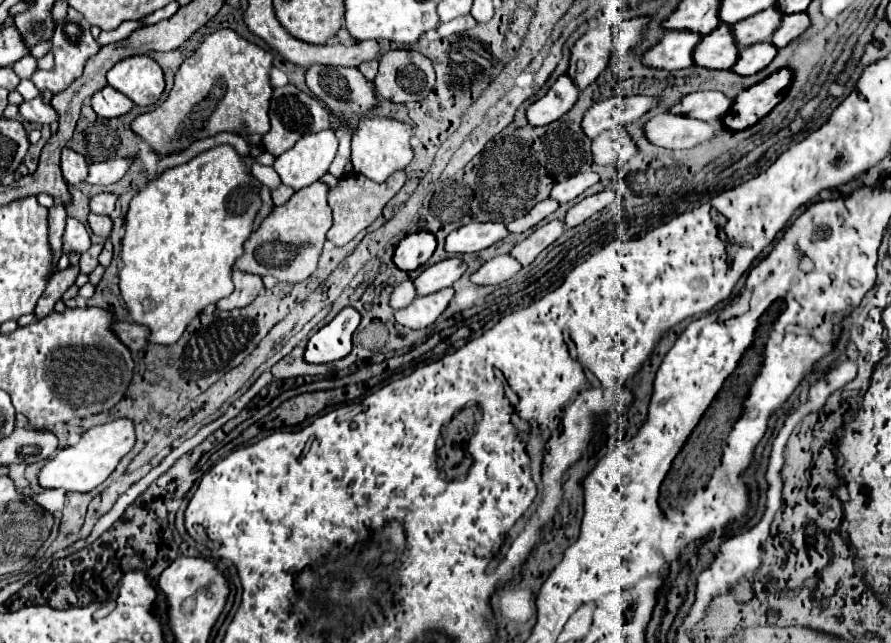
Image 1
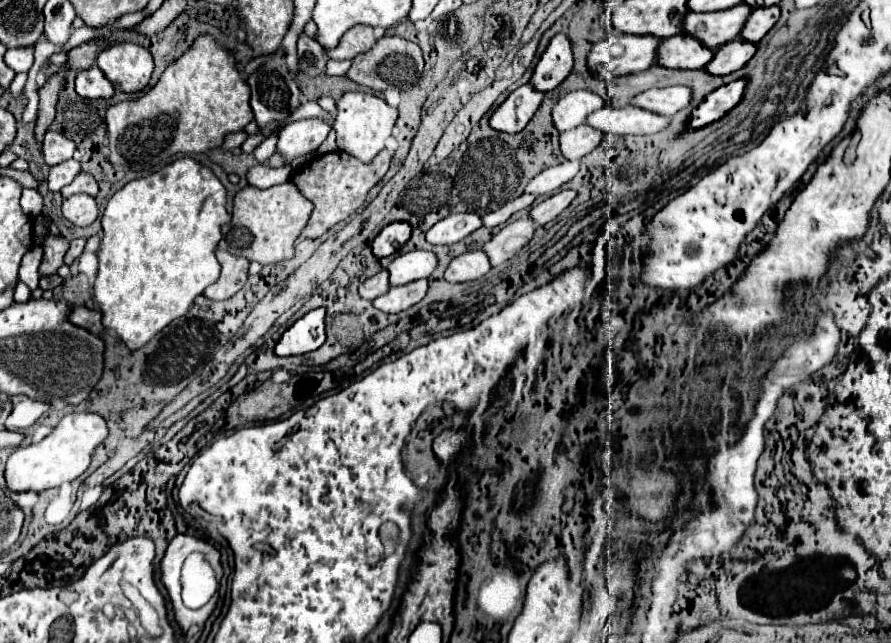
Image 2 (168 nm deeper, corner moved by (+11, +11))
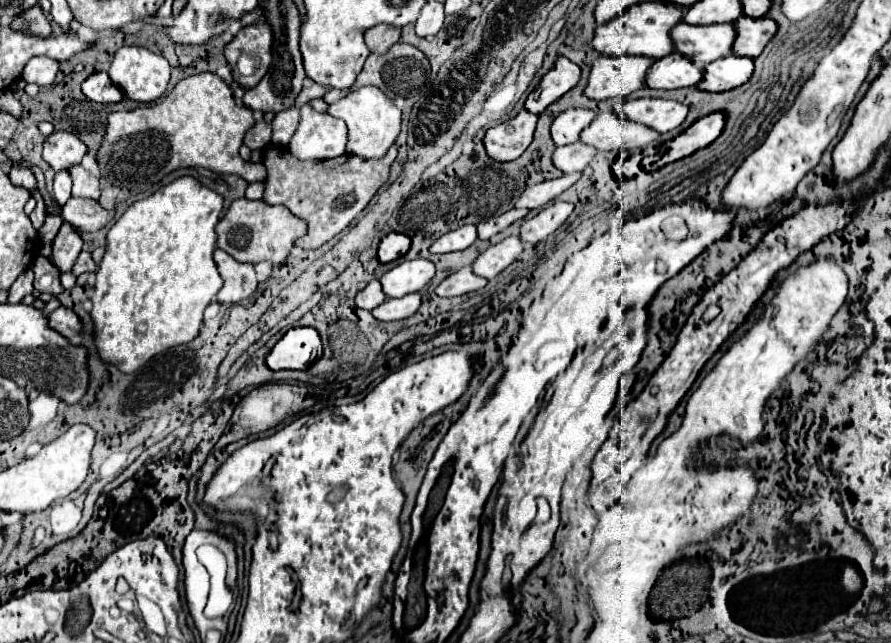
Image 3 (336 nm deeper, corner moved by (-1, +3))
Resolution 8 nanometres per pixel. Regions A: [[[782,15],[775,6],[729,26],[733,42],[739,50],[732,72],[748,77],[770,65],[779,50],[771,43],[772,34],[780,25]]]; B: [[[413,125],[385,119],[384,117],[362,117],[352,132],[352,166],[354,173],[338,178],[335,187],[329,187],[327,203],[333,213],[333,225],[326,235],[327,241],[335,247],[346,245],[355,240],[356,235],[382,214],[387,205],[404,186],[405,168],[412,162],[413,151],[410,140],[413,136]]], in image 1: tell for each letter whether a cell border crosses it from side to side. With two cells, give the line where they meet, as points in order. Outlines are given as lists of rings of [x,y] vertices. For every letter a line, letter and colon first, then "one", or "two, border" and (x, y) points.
A: two, border (770, 42), (749, 44), (738, 49)
B: two, border (404, 170), (395, 170), (381, 182), (376, 182), (360, 172), (354, 172)

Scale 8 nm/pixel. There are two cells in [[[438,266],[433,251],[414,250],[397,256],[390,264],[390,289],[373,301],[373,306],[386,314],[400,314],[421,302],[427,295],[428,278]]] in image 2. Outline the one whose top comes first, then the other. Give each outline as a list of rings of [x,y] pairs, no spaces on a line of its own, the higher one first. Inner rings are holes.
[[[414,250],[397,256],[390,264],[390,287],[404,286],[420,279],[428,279],[438,266],[438,256],[433,251]]]
[[[420,279],[404,286],[390,287],[387,294],[382,294],[373,301],[373,306],[386,314],[400,314],[421,302],[427,295],[428,279]]]

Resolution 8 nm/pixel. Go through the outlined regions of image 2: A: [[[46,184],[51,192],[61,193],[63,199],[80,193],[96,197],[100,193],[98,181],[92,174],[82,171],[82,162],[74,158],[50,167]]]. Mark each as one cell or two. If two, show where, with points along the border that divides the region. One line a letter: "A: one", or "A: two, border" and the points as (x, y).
A: two, border (82, 171), (65, 185), (60, 192)

